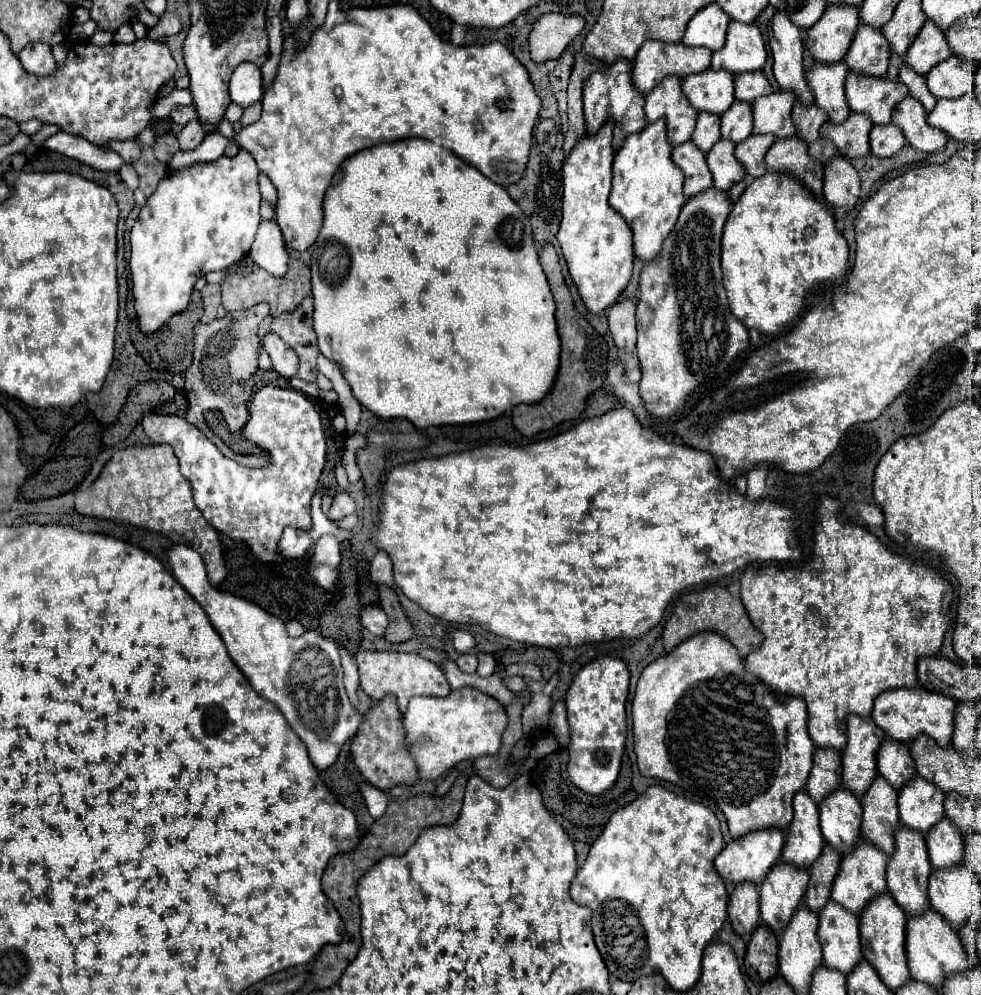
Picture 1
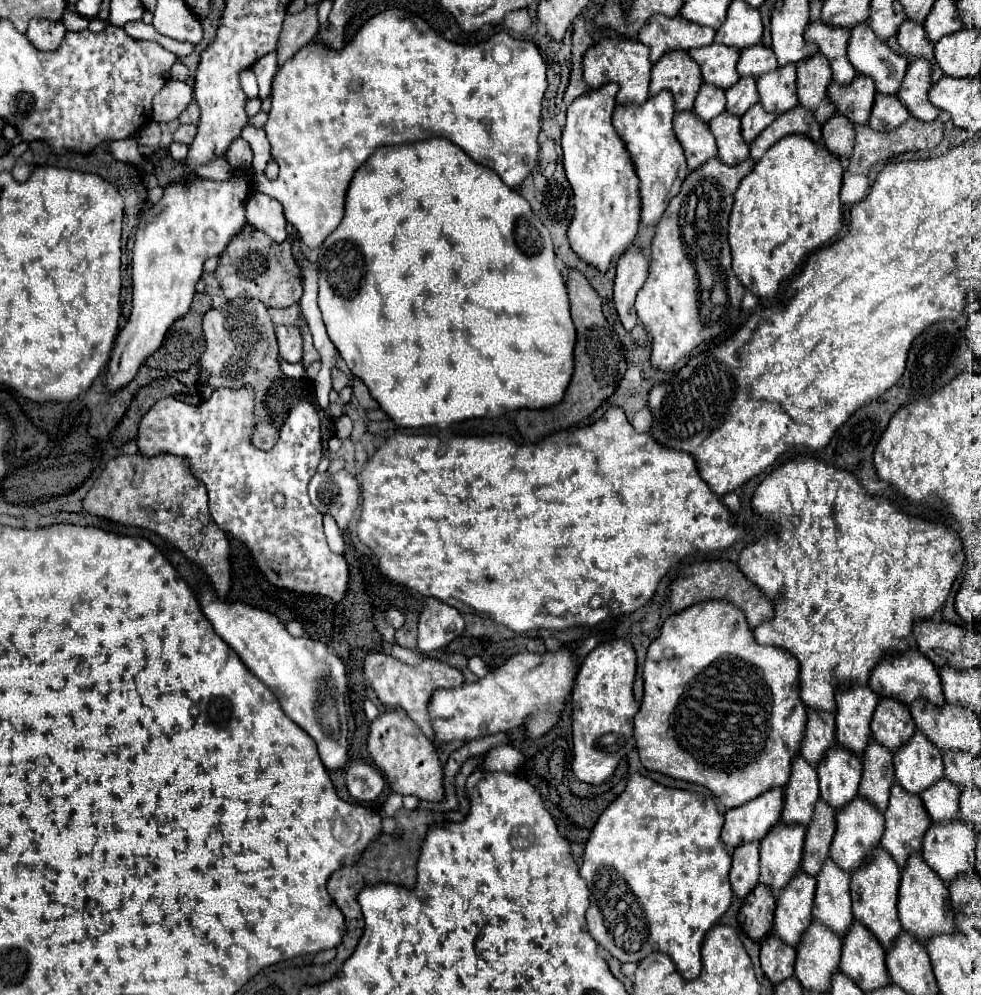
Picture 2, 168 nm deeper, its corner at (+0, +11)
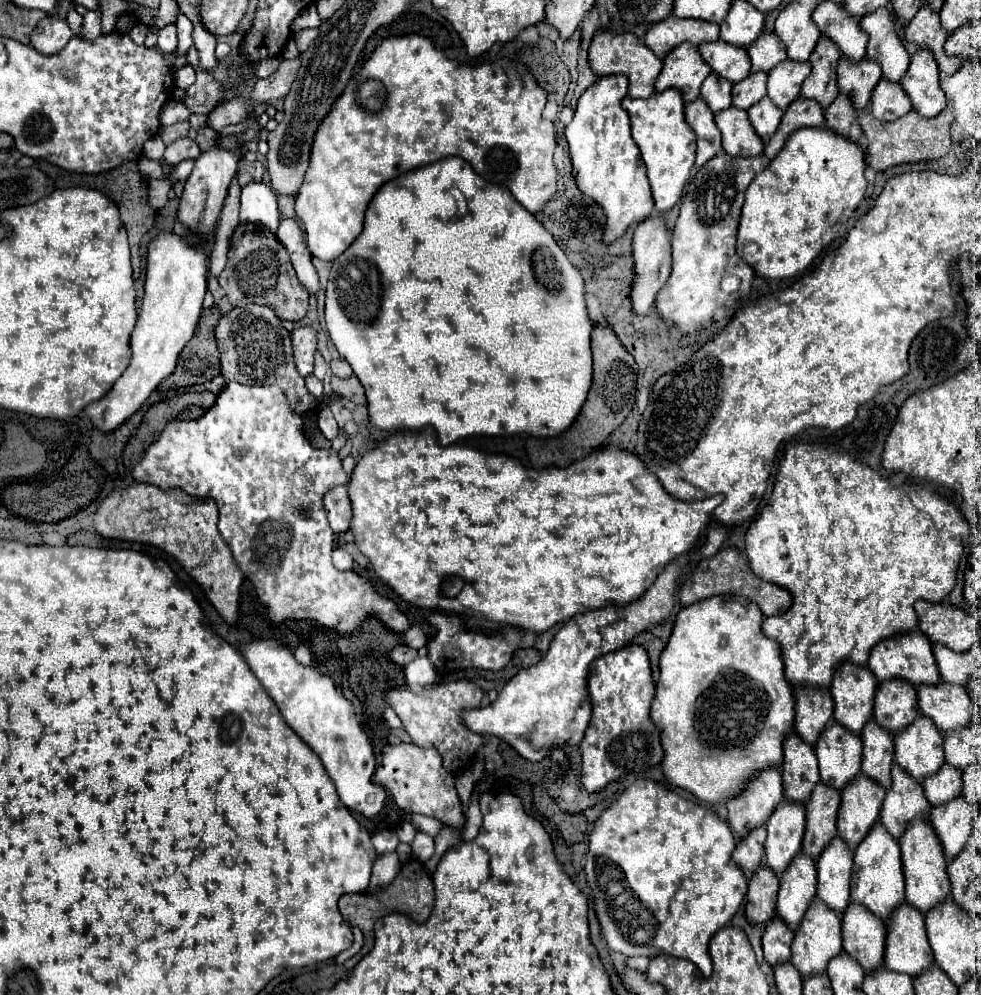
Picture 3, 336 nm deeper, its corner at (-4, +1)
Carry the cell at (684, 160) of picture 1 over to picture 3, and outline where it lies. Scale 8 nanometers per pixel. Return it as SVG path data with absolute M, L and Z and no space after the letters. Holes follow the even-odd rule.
M702 98L686 104L686 122L698 136L698 150L696 150L696 166L704 166L710 158L714 158L722 146L722 134L714 122L714 114Z

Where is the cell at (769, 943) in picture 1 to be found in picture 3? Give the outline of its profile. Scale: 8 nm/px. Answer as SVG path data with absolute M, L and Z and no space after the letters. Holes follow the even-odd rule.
M760 864L760 868L750 878L746 894L746 918L752 924L764 926L770 918L774 918L778 882L780 880L766 864Z

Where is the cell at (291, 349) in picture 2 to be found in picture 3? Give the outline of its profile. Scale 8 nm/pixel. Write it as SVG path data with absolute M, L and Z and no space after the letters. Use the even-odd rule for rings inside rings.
M300 326L292 332L294 346L294 362L302 376L310 376L314 370L314 354L316 354L316 330L310 326Z

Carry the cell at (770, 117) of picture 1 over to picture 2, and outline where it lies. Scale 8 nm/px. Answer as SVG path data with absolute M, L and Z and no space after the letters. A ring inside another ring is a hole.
M784 66L756 80L760 104L766 112L784 114L798 106L796 98L796 66Z

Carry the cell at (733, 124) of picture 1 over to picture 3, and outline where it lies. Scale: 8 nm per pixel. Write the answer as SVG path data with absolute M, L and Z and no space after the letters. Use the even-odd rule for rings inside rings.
M754 72L732 86L732 106L748 110L766 96L766 72Z

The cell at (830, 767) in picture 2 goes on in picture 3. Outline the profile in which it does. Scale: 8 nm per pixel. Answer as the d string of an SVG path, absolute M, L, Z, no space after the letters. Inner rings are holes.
M830 720L816 740L816 756L822 782L842 790L858 772L862 760L862 740L854 732L846 732L842 724Z

